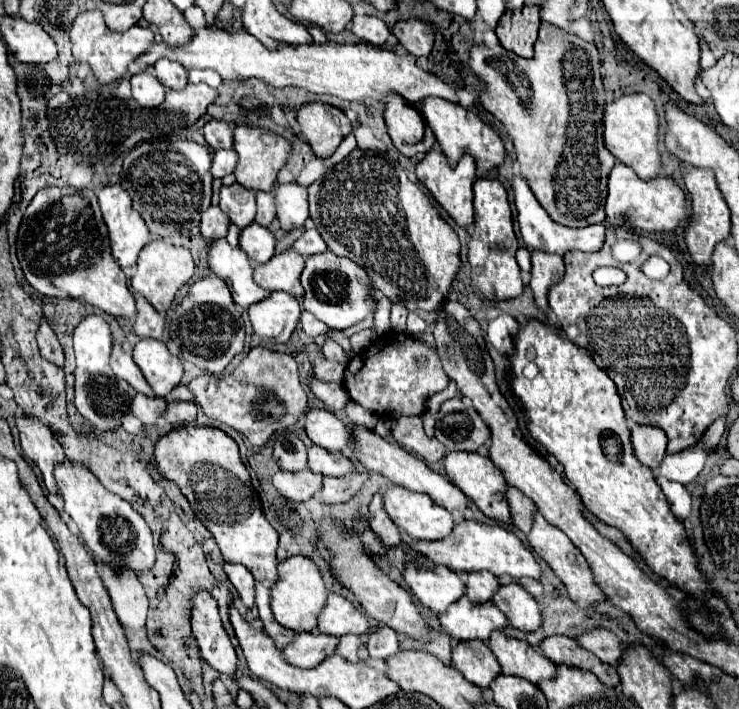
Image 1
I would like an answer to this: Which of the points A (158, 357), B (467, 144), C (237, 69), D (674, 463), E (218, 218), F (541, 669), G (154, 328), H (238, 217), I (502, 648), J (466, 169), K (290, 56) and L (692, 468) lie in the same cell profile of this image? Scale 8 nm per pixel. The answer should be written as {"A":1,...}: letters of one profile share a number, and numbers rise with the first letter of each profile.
{"A":1,"B":2,"C":3,"D":4,"E":5,"F":6,"G":7,"H":8,"I":6,"J":9,"K":3,"L":4}

